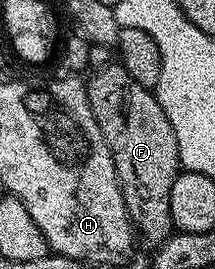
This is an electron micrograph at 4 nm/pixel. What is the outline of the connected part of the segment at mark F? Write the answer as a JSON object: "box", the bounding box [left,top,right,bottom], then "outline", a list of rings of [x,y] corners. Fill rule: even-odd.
{"box":[86,62,181,246],"outline":[[[109,62],[105,68],[97,68],[91,75],[86,80],[88,101],[102,130],[102,138],[106,138],[106,146],[110,146],[128,217],[132,219],[132,227],[139,239],[155,246],[174,231],[170,190],[181,171],[174,126],[170,126],[170,118],[166,118],[153,89],[143,88],[134,82],[123,64]]]}

